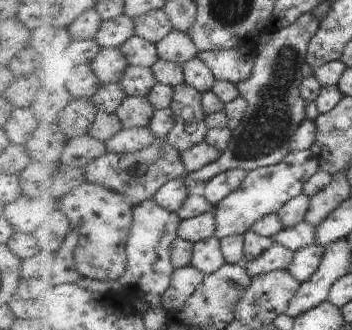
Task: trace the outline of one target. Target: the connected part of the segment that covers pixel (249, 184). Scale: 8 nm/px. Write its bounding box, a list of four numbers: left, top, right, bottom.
[215,149,322,241]

